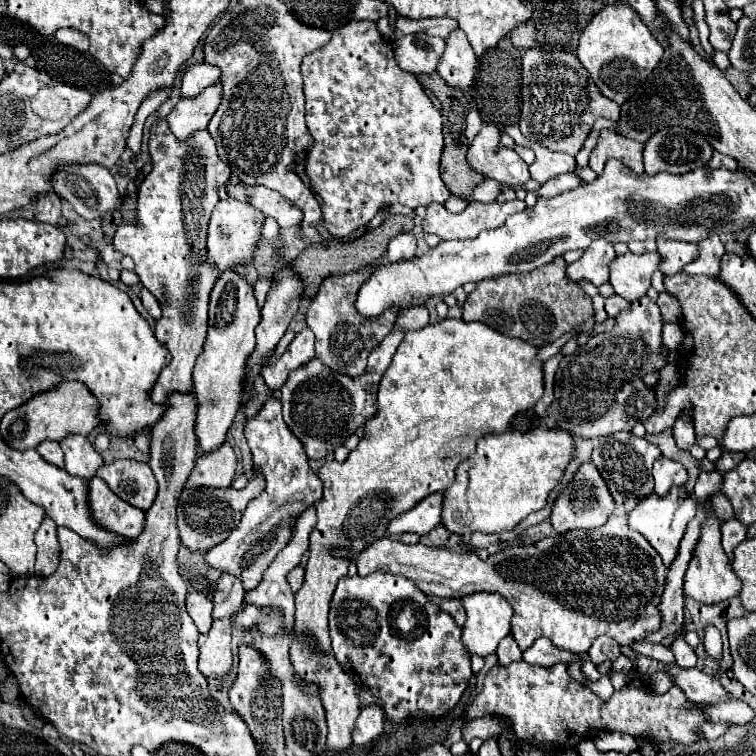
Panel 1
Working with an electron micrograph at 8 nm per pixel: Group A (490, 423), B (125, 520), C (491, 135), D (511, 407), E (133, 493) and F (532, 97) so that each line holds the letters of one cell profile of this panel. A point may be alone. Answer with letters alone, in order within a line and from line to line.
A D
B
C
E
F

